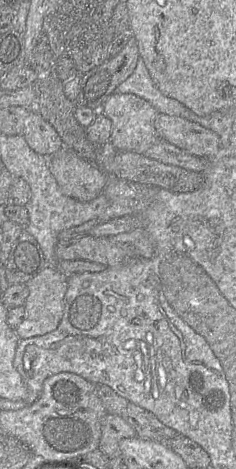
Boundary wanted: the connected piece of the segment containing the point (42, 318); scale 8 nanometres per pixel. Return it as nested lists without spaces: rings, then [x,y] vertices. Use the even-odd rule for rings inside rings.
[[[49,266],[42,269],[36,276],[26,283],[29,290],[25,301],[25,319],[16,329],[20,339],[28,339],[48,334],[57,329],[65,308],[65,294],[68,287],[68,278],[57,267]]]

